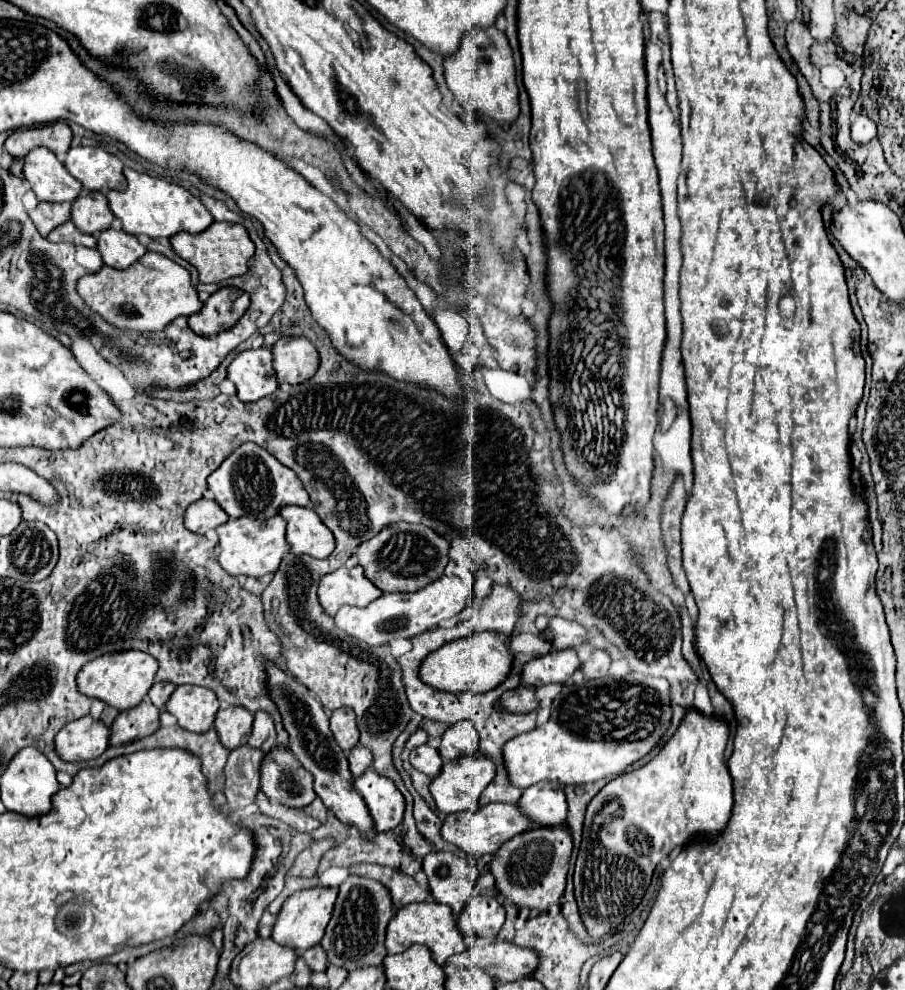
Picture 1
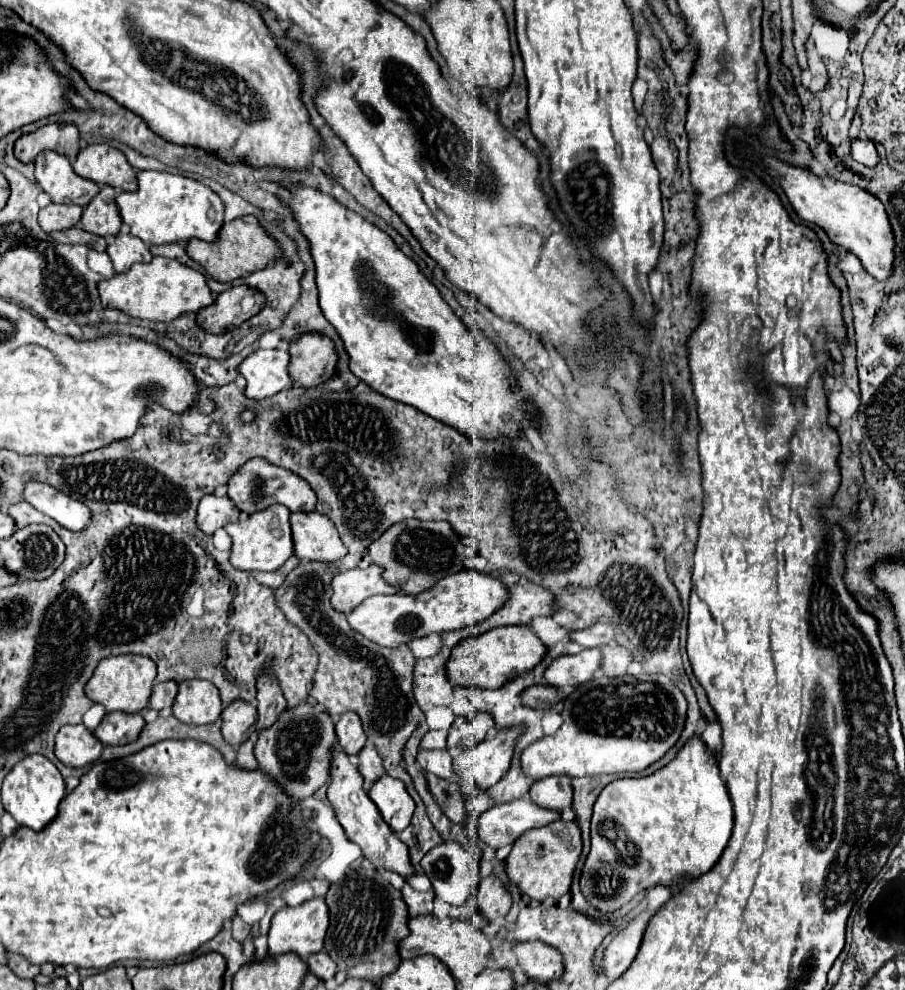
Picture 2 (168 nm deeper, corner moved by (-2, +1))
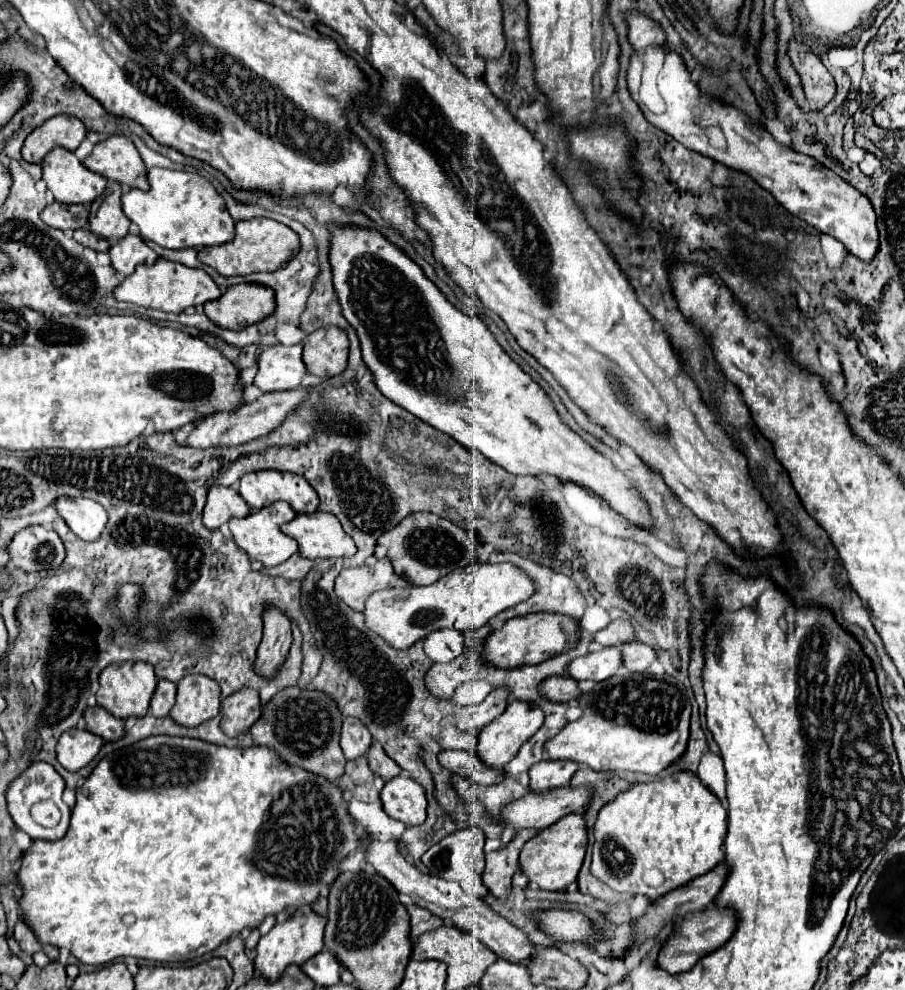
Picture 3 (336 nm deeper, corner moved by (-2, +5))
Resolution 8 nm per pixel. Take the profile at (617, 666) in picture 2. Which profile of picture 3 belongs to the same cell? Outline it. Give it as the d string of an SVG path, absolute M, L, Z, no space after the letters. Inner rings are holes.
M639 641L621 645L621 651L623 651L623 667L629 671L645 671L645 669L649 669L651 663L657 661L655 649L651 649L645 643L639 643Z

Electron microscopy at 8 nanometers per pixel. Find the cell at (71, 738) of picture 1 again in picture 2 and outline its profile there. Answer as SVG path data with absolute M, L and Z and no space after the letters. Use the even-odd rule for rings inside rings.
M81 723L65 725L55 737L55 755L69 767L95 763L103 753L103 743Z

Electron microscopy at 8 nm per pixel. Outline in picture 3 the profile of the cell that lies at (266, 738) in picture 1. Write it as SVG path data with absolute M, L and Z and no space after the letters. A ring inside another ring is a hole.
M275 607L263 611L263 641L257 651L255 671L271 677L285 663L291 647L291 621L289 617Z

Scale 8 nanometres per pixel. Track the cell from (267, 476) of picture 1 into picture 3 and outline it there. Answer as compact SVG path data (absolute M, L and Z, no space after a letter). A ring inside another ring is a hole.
M257 471L247 473L239 481L239 493L245 503L259 511L275 501L289 503L297 515L313 513L319 507L315 489L297 473L285 471Z

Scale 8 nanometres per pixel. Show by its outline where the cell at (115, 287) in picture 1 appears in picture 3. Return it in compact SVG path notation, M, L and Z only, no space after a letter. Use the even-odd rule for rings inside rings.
M159 259L151 267L137 265L135 273L125 277L119 289L113 291L113 295L117 301L129 301L135 305L143 305L143 307L151 307L151 309L159 309L167 313L181 313L187 307L195 307L195 305L203 305L207 301L219 299L221 291L203 269L191 269L181 263Z

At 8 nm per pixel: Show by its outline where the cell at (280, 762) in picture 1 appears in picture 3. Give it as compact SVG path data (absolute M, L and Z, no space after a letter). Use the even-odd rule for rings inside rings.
M285 687L263 707L261 719L251 727L251 735L255 745L277 749L287 763L335 781L343 775L347 763L339 747L341 723L343 713L339 713L335 701L331 701L331 697L327 697L323 691Z

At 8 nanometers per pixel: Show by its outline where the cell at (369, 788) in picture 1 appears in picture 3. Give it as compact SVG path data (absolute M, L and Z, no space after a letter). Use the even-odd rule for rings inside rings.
M399 775L387 781L381 791L381 801L385 813L405 825L421 825L427 817L425 789L411 777Z

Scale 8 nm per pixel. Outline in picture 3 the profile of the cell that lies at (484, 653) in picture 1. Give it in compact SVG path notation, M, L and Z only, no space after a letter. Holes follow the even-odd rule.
M531 613L531 615L509 619L499 631L493 631L485 639L485 661L501 669L535 665L577 647L577 643L579 643L577 619L563 613Z

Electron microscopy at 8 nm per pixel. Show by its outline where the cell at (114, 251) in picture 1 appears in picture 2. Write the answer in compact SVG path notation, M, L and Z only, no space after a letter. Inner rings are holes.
M115 235L113 241L107 245L107 255L113 261L117 273L129 271L133 263L149 263L153 259L149 247L135 235Z

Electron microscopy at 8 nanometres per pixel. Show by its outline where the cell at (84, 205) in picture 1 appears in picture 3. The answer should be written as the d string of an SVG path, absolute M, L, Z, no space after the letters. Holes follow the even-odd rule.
M109 183L101 203L95 213L89 215L89 227L95 231L95 235L107 239L107 241L119 241L127 235L131 221L125 217L121 209L121 195L123 189L119 183Z

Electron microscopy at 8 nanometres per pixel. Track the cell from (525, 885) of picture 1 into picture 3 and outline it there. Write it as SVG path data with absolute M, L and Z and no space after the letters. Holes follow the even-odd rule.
M571 813L559 819L555 825L539 831L521 851L521 871L529 877L531 883L537 883L541 889L547 891L561 891L569 883L573 883L579 875L579 869L585 859L587 849L587 827L583 825L583 817Z

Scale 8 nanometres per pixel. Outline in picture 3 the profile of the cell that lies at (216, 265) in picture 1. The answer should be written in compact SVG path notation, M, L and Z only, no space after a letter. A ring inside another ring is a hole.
M257 217L249 221L237 221L235 229L237 229L237 235L233 241L217 245L217 247L205 247L199 251L199 261L217 269L225 277L251 275L259 271L277 271L299 253L299 235L283 223Z

